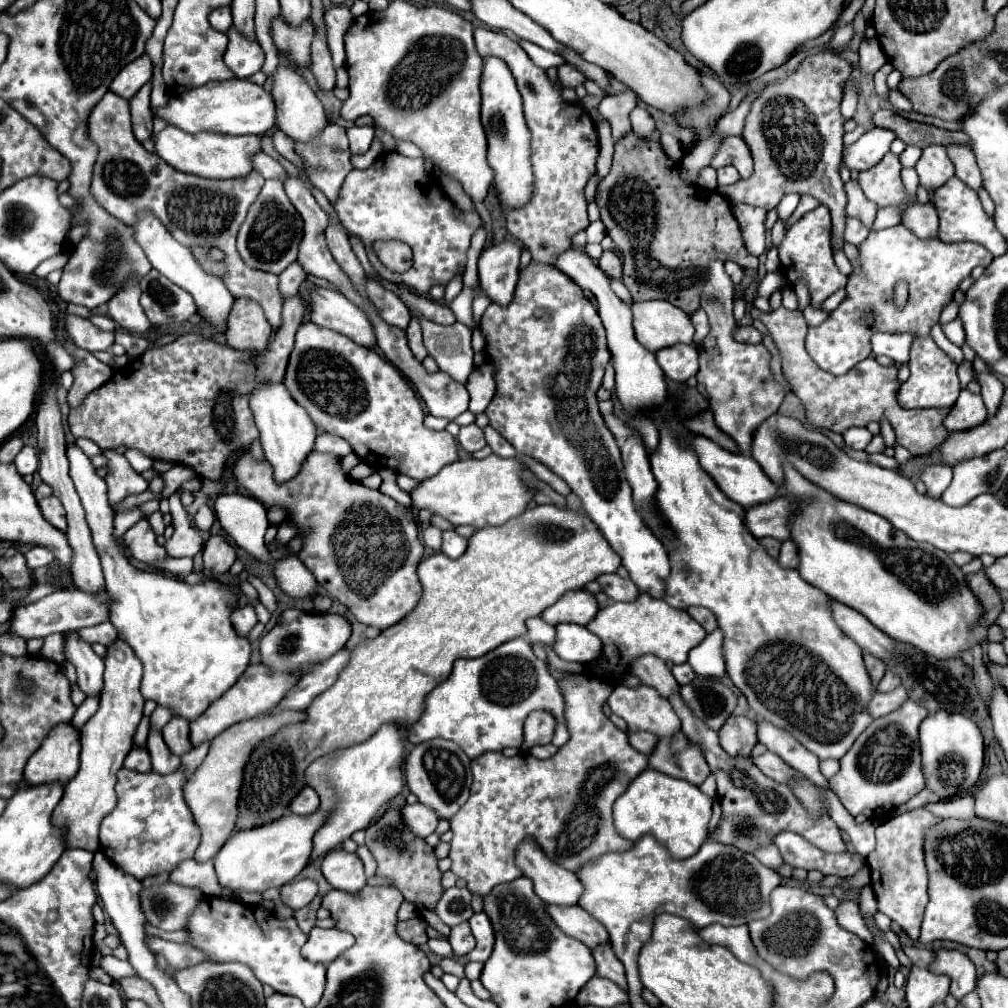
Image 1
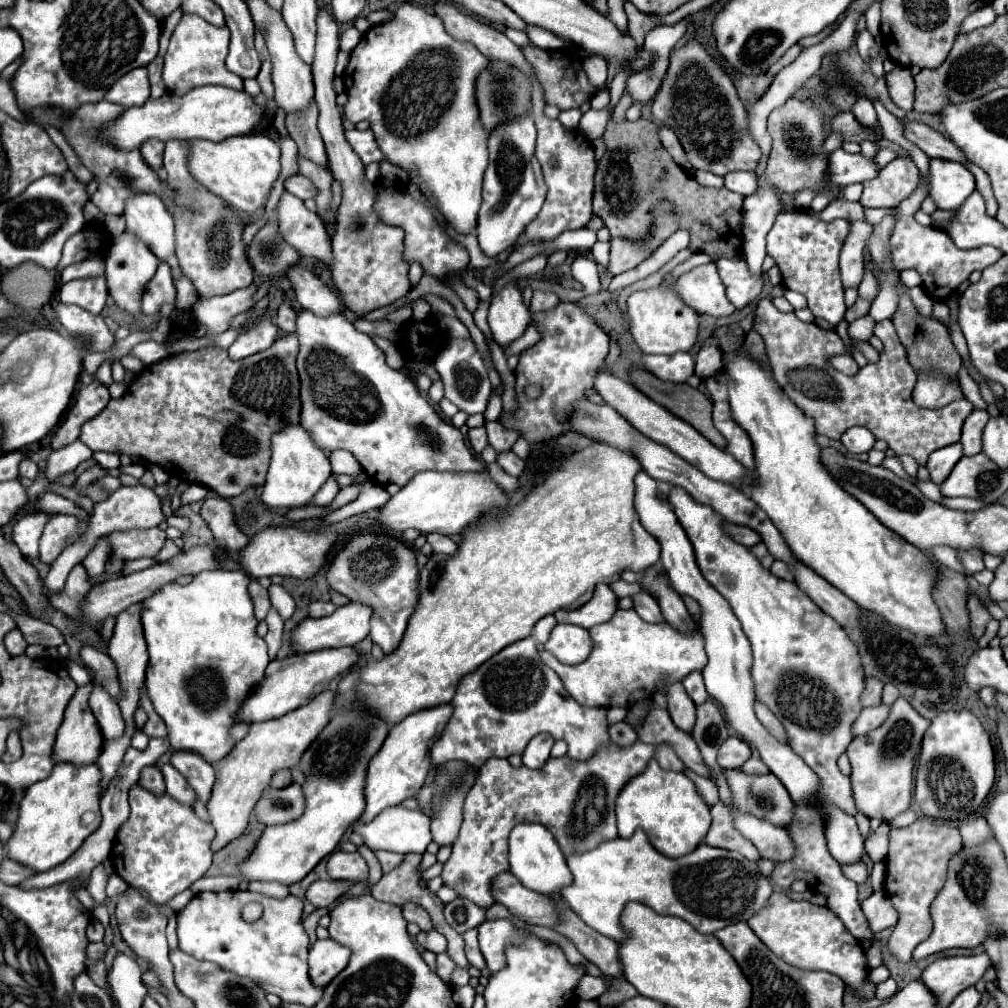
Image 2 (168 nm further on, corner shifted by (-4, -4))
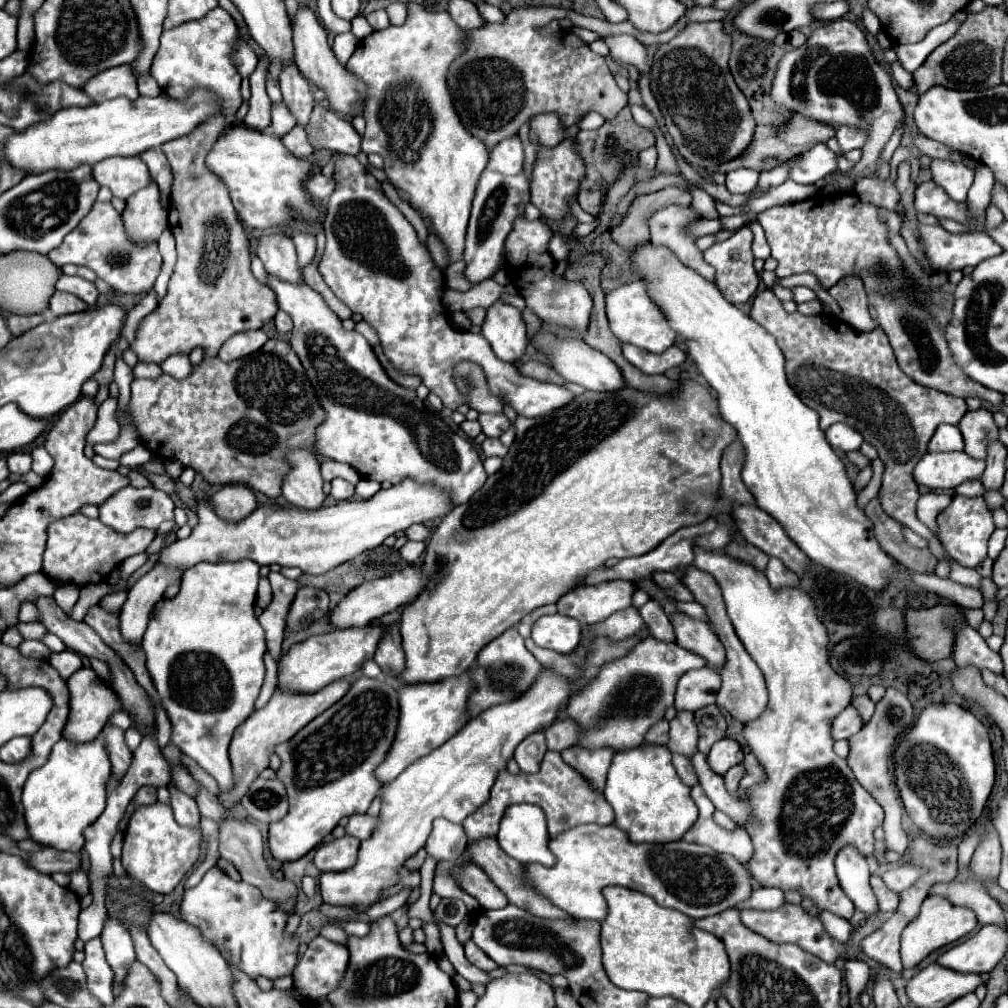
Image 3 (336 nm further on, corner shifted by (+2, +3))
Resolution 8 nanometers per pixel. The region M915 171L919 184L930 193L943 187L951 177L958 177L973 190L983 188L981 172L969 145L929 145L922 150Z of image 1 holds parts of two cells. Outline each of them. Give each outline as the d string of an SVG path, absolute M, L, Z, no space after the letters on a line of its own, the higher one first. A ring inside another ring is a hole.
M945 145L947 155L955 167L955 177L973 190L983 188L983 180L975 155L969 145Z
M929 145L924 148L920 160L915 165L915 171L919 184L930 193L943 187L951 177L955 177L954 164L942 145Z

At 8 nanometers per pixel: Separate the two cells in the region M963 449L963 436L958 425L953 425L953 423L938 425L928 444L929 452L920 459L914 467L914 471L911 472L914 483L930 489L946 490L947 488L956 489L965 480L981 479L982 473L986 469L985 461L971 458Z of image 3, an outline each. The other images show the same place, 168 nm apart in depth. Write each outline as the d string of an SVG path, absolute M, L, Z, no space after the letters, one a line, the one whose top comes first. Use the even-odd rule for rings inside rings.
M953 423L938 425L928 444L929 452L963 451L963 449L963 436L958 425L953 425Z
M964 451L928 452L915 465L914 483L930 489L956 489L962 482L981 479L986 469L984 460L966 455Z

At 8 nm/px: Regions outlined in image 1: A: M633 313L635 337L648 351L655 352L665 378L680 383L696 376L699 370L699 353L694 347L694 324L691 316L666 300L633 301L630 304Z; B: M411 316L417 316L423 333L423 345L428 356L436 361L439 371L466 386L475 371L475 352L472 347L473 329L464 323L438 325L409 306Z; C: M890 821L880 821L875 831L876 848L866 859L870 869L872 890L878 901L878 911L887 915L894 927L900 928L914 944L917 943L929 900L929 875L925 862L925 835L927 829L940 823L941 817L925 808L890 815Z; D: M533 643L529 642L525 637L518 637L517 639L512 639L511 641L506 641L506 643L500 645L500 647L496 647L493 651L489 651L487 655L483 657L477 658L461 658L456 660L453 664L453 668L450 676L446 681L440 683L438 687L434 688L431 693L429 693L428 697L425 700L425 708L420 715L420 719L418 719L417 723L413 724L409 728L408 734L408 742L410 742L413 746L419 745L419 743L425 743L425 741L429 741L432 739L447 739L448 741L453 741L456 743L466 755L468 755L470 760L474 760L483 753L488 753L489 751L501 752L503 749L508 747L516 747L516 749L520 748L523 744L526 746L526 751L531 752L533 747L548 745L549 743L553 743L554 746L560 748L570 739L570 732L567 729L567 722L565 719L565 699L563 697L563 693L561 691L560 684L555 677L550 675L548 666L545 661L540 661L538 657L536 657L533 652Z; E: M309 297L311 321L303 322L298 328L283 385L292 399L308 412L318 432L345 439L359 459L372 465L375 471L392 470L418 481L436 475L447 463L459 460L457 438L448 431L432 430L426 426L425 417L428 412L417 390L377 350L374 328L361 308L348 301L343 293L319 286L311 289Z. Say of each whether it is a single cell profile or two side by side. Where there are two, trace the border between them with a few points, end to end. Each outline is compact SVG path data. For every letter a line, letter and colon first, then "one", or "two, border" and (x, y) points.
A: two, border (692, 344), (676, 343), (663, 346), (654, 351)
B: one
C: one
D: two, border (523, 741), (522, 727), (525, 718), (536, 709), (545, 710), (556, 720), (551, 741)
E: two, border (311, 319), (321, 326), (332, 328), (345, 334), (360, 345), (375, 347)

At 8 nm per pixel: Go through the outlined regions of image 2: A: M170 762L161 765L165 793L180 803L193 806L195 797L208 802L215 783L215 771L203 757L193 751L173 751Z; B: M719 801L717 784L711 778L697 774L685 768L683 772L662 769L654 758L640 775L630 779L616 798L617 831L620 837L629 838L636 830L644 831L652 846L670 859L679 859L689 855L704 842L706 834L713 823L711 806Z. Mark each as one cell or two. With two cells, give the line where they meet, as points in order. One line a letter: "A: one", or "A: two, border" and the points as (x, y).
A: two, border (169, 763), (181, 774), (197, 795)
B: two, border (682, 772), (695, 784), (700, 795), (710, 806)

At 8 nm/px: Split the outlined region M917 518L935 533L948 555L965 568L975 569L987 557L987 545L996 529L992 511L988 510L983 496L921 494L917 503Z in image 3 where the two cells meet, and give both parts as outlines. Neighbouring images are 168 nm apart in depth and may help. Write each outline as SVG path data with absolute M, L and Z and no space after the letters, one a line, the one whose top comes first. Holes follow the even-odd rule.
M932 491L921 494L917 503L917 518L928 526L933 533L937 533L937 516L952 502L952 497L947 494L936 494Z
M955 495L947 508L937 516L937 537L948 555L965 568L975 569L987 557L987 545L996 529L992 511L988 510L983 496Z

